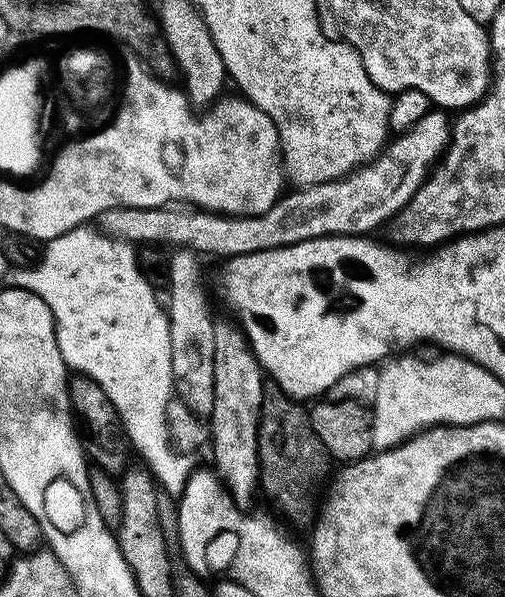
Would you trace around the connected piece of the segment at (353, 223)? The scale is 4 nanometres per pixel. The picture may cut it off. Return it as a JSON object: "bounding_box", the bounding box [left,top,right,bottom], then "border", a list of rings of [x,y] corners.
{"bounding_box":[96,108,451,260],"border":[[[431,108],[410,130],[398,133],[382,149],[381,153],[364,166],[351,170],[342,178],[330,182],[320,182],[314,186],[303,186],[290,189],[277,199],[275,205],[267,208],[262,214],[216,214],[214,210],[200,208],[178,208],[176,205],[156,206],[155,208],[107,208],[107,212],[97,215],[96,229],[120,242],[138,244],[137,242],[158,242],[168,248],[184,248],[198,255],[214,254],[220,260],[228,260],[235,256],[247,256],[251,252],[267,252],[275,248],[293,246],[303,240],[326,238],[329,234],[355,234],[369,236],[396,218],[397,213],[415,196],[429,171],[437,165],[446,146],[449,145],[451,118],[440,108]]]}

